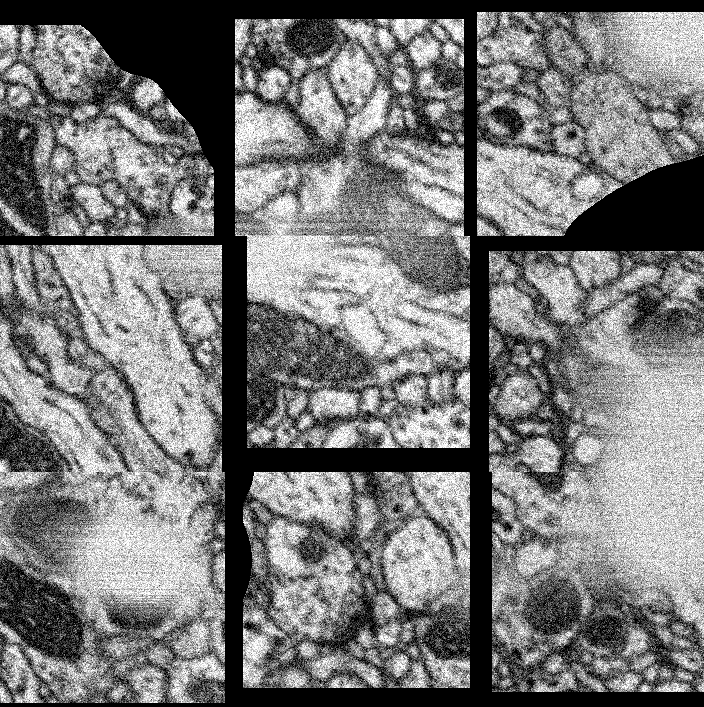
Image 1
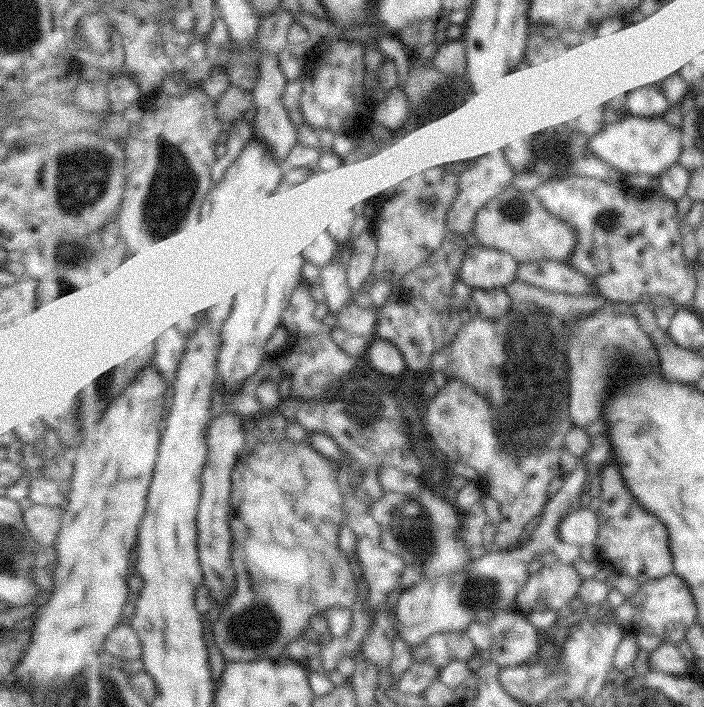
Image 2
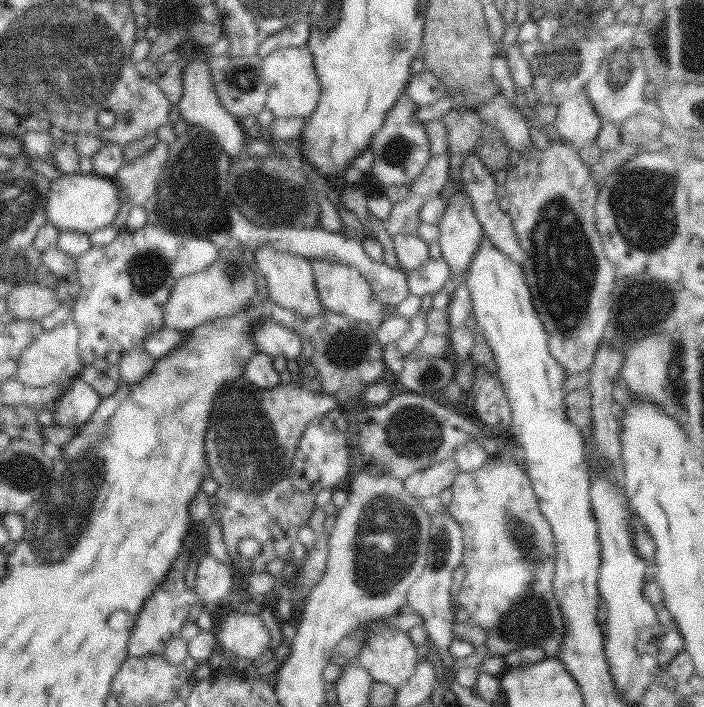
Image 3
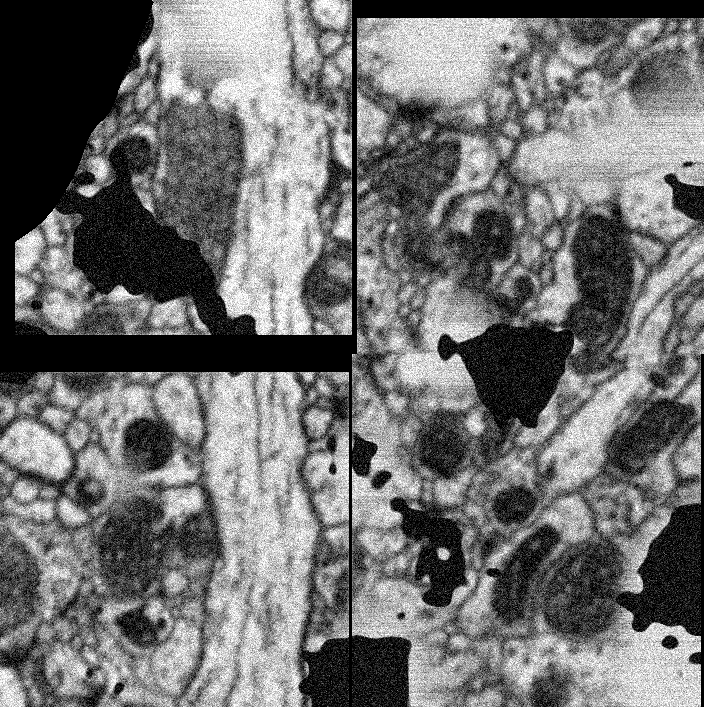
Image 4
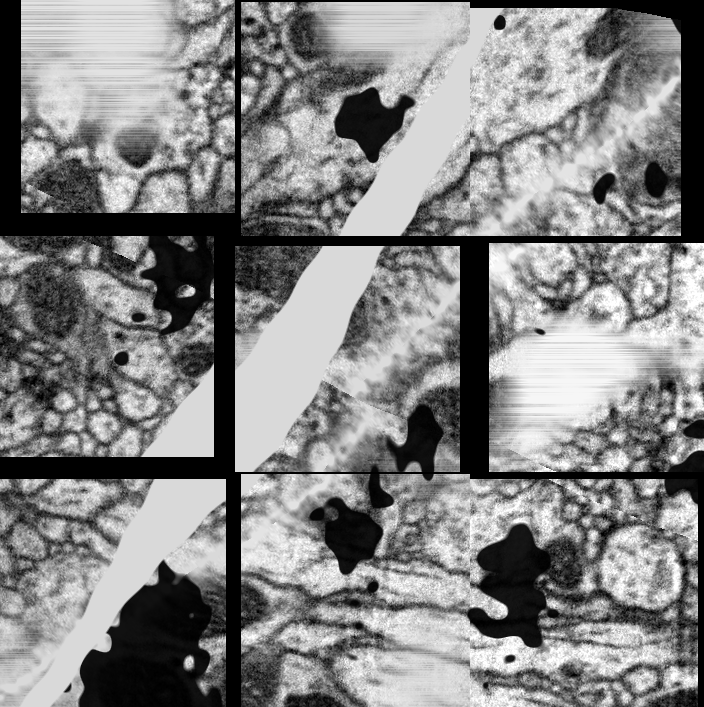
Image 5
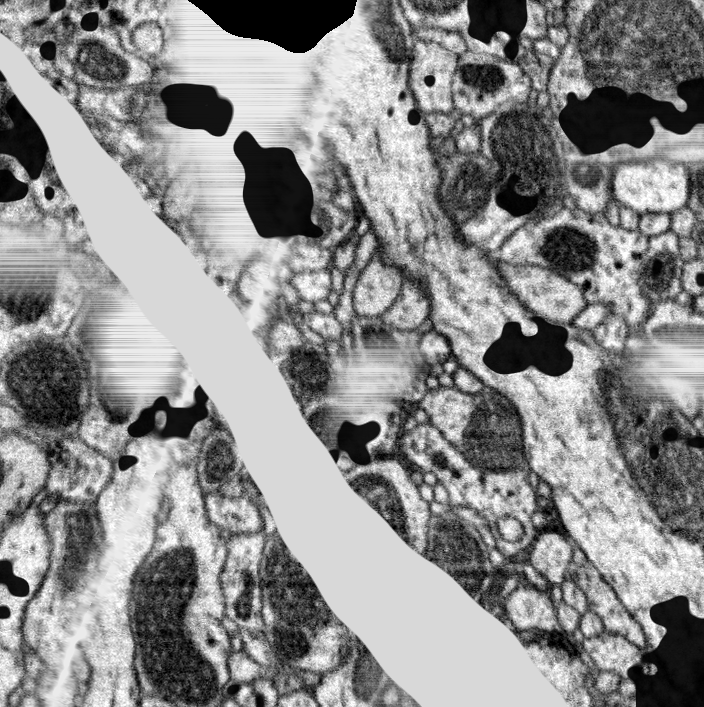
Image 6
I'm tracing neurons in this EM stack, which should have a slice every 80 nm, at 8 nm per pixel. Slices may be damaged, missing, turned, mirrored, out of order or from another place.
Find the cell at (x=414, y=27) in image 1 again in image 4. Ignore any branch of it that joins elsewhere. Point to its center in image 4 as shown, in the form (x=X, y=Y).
(x=381, y=515)

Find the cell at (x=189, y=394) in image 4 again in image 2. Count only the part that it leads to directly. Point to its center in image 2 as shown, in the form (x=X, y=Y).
(x=518, y=224)

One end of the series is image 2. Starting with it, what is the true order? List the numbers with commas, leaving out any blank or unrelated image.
2, 5, 3, 1, 6, 4

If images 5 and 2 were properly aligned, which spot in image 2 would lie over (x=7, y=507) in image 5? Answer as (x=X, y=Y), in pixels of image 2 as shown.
(x=266, y=87)

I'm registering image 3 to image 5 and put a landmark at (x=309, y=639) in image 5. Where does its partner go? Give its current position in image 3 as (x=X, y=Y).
(x=607, y=362)

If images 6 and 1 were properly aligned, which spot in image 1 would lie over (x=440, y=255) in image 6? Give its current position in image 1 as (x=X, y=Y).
(x=332, y=150)

